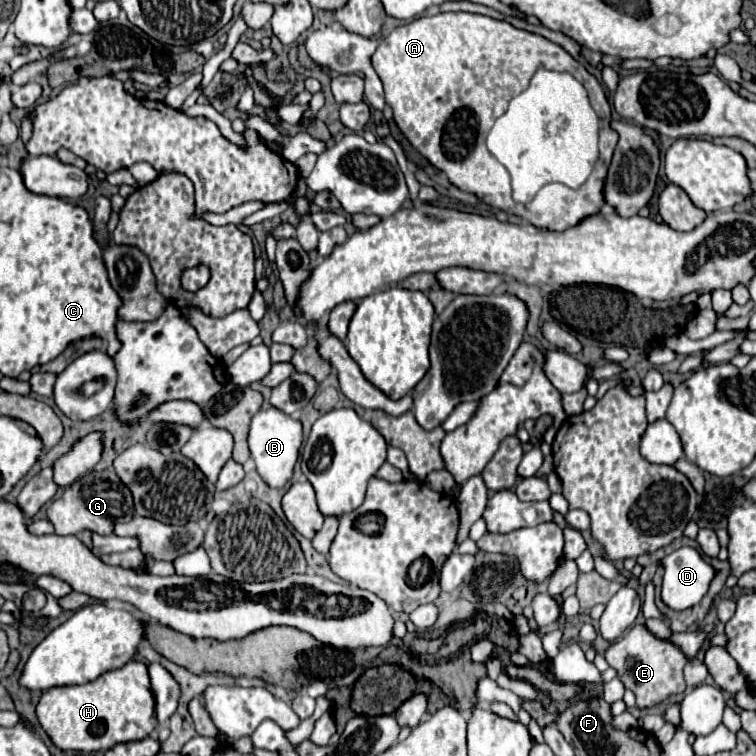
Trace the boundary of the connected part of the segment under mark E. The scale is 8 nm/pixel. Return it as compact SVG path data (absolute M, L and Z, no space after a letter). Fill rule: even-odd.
M644 625L630 627L620 639L616 639L604 653L610 667L616 669L618 679L636 695L638 709L650 709L664 703L668 697L686 691L682 669L686 665L684 653L670 641L654 637Z

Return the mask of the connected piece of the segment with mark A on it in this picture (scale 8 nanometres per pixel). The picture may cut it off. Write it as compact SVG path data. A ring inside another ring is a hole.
M464 11L438 13L394 27L380 41L372 55L372 65L384 85L386 105L394 111L394 121L400 131L412 147L434 167L444 171L458 189L474 193L484 203L510 211L548 231L564 231L584 217L598 213L604 205L604 177L618 141L616 131L610 127L612 109L596 77L560 45L486 15ZM538 65L546 65L554 71L568 71L584 83L600 119L600 159L582 187L570 189L562 183L546 183L532 203L522 205L512 199L508 169L488 151L486 135L492 123L508 109L508 101L528 87Z

